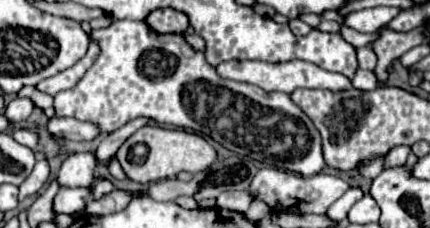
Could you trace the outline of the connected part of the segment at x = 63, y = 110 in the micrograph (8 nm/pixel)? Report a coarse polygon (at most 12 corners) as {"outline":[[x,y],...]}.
{"outline":[[91,29],[59,117],[145,115],[303,177],[319,131],[287,93],[221,79],[183,35]]}

